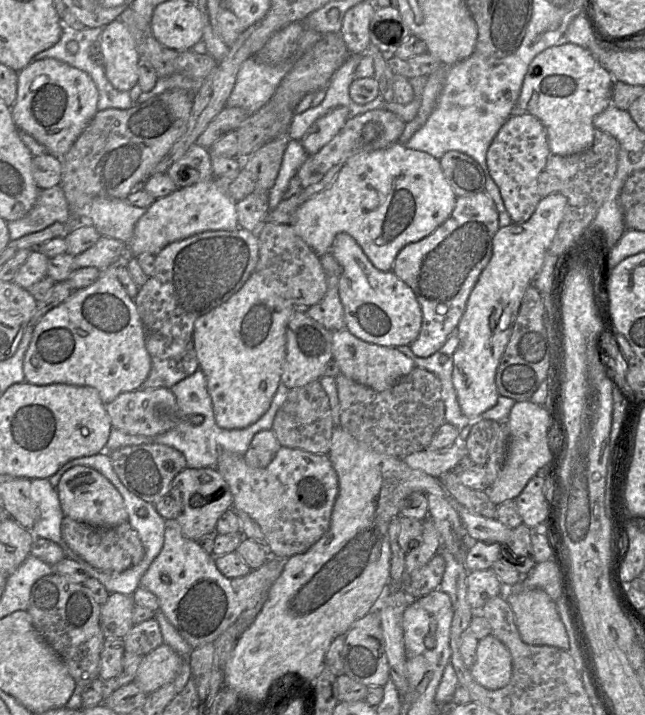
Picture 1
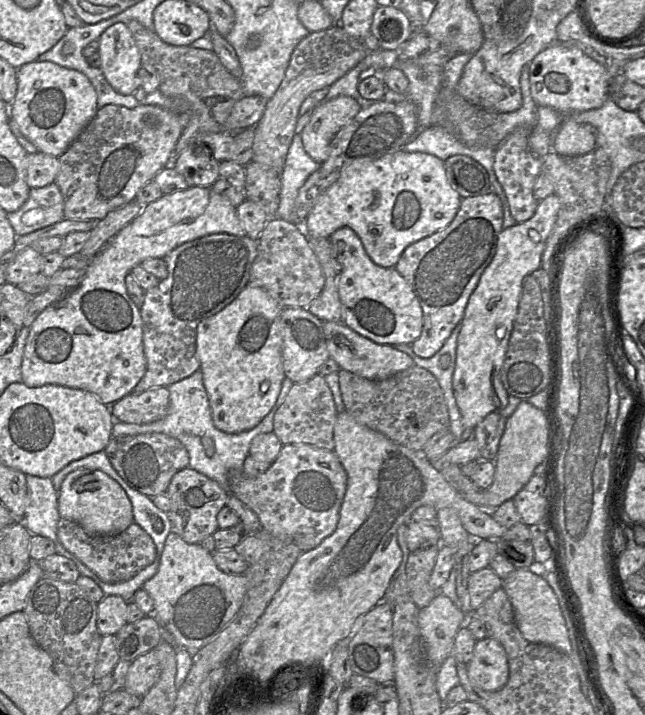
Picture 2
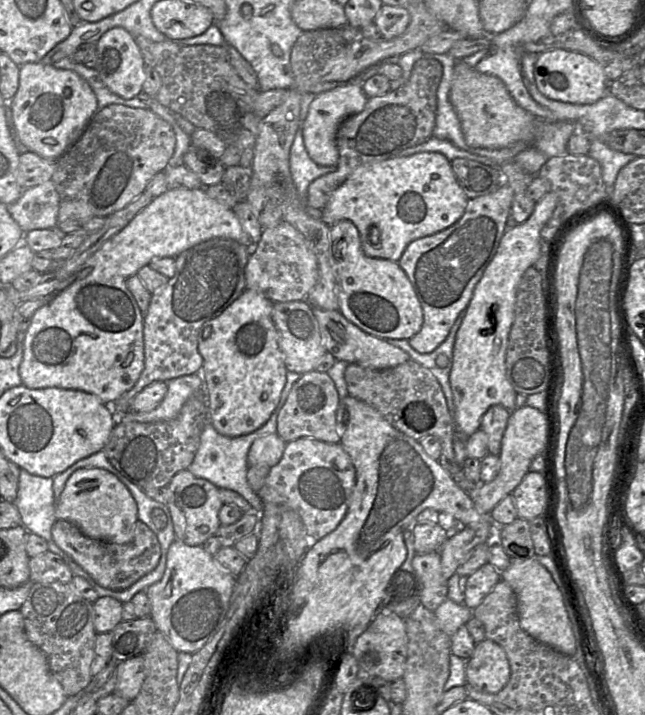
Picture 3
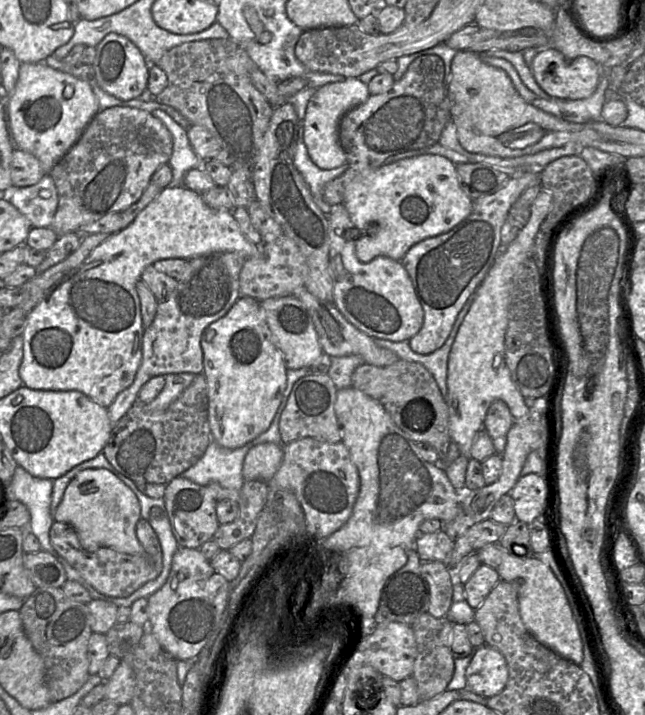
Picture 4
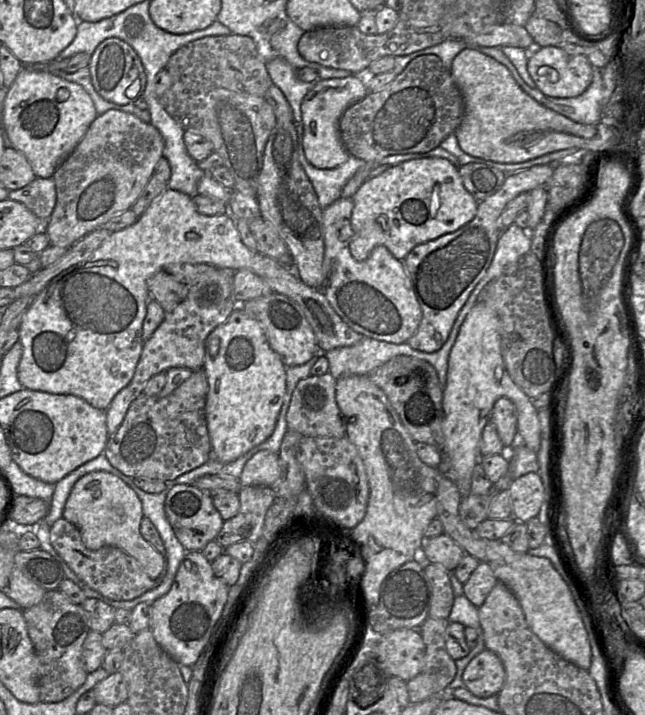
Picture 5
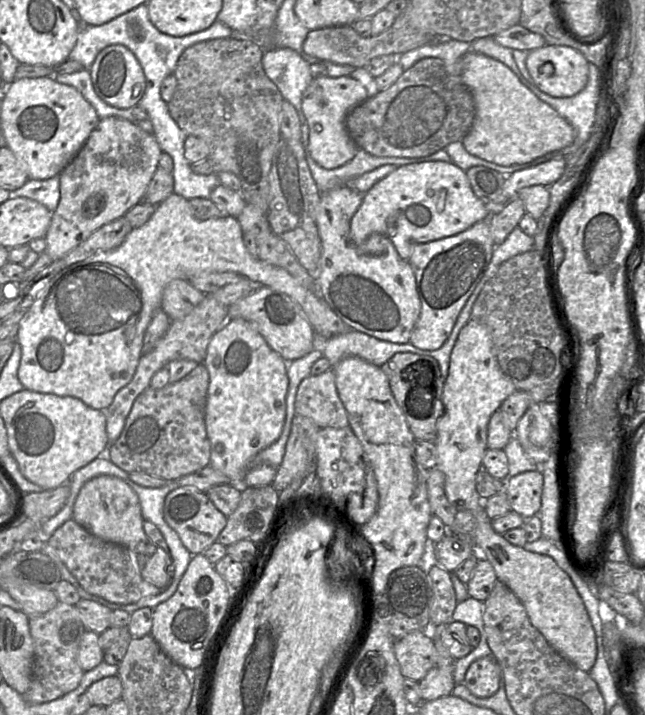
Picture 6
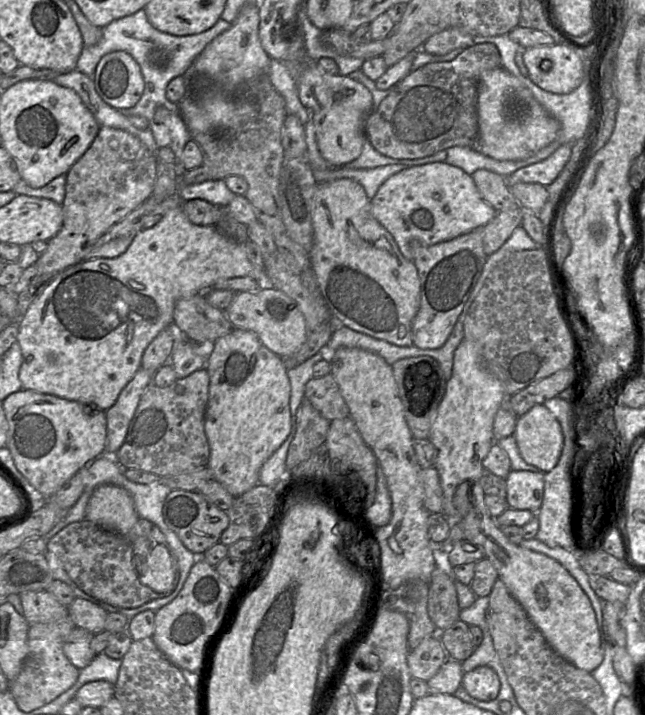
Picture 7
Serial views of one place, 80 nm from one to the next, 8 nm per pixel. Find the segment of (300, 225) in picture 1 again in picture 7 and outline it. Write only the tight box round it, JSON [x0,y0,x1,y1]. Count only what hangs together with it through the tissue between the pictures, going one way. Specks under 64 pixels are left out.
[370,162,497,261]

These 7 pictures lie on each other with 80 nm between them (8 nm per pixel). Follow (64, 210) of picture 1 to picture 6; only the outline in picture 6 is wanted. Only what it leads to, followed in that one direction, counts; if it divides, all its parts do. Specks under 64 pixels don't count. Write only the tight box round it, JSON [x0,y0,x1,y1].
[10,176,60,213]

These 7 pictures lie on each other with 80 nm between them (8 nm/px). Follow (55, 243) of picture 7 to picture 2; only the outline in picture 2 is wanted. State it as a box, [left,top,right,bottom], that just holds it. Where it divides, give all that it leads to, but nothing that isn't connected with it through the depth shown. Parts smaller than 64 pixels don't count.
[55,104,185,220]

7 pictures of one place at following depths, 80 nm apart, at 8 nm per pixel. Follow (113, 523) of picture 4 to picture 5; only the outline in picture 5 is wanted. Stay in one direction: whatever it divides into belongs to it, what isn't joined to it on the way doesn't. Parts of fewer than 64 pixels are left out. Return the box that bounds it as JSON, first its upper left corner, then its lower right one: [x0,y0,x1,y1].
[62,471,164,579]

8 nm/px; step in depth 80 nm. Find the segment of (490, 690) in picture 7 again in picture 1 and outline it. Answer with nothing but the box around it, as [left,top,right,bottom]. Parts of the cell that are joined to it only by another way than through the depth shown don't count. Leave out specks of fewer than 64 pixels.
[471,635,512,690]

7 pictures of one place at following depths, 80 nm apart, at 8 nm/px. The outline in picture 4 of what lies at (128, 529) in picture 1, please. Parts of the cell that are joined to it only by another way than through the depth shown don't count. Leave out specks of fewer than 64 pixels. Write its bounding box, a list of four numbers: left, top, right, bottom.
[50,519,163,598]

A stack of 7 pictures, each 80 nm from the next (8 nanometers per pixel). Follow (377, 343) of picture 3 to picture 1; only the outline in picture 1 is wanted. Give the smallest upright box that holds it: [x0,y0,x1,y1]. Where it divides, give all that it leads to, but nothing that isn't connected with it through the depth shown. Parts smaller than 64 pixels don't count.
[331,329,415,391]

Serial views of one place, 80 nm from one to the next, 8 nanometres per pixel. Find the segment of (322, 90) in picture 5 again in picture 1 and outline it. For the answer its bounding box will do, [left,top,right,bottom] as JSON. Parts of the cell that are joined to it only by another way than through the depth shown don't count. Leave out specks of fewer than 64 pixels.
[301,106,349,155]

